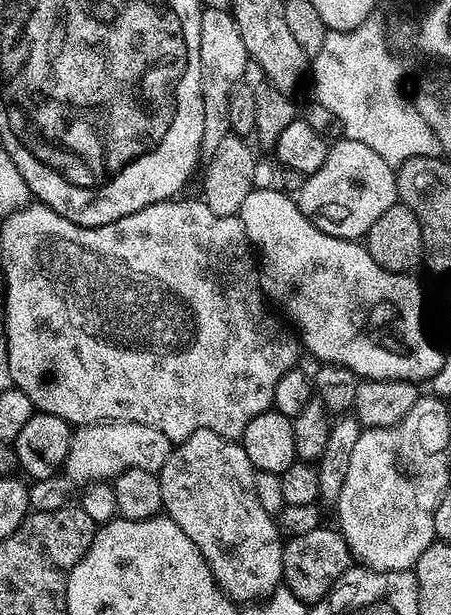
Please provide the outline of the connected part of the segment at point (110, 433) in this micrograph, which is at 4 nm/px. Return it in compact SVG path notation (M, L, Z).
M95 422L92 426L78 427L72 433L65 474L75 484L103 484L129 468L158 472L172 449L172 442L164 434L157 432L157 428L136 422Z

